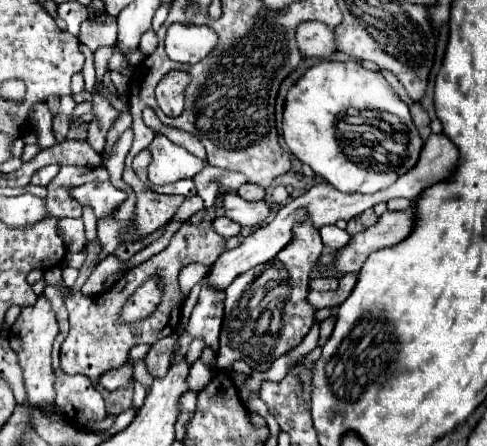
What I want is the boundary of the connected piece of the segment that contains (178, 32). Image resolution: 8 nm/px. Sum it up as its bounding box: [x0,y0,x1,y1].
[166,24,216,64]

